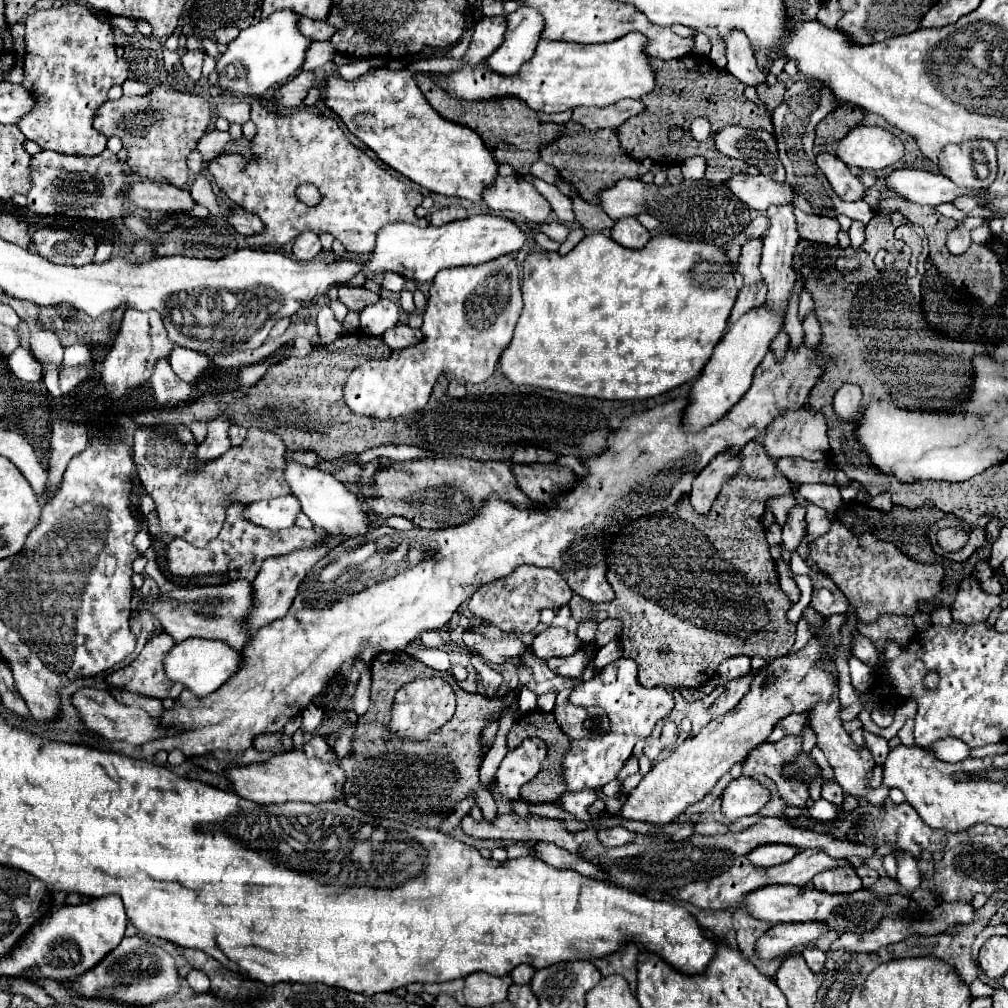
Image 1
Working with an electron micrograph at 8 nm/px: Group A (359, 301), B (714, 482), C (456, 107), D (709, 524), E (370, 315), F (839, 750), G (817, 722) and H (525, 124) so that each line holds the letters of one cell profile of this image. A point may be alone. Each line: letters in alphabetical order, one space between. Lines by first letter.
A
B
C H
D
E
F G

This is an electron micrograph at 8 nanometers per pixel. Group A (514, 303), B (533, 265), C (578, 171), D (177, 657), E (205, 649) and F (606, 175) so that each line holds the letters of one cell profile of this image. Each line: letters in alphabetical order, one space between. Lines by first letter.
A
B
C F
D E

